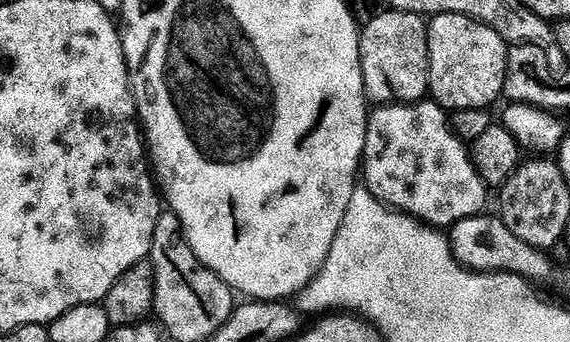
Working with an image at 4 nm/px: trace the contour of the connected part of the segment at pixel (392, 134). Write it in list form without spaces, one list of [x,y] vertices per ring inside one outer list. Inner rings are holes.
[[[432,101],[420,103],[386,103],[369,112],[367,141],[363,160],[363,183],[386,207],[411,215],[434,228],[451,229],[459,221],[482,214],[489,203],[491,188],[485,183],[474,163],[466,140],[451,126],[450,112]]]

